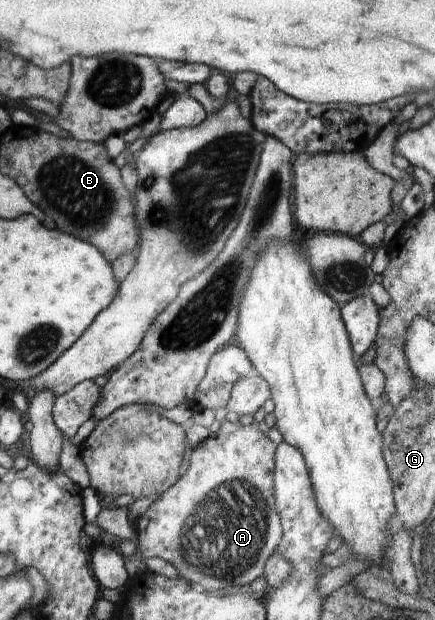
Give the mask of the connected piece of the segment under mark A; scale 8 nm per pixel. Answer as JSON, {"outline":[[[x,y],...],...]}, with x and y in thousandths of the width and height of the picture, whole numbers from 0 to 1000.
{"outline":[[[524,673],[508,681],[497,700],[444,721],[430,761],[313,837],[308,853],[329,902],[366,898],[379,903],[407,919],[416,934],[476,956],[510,956],[526,947],[563,945],[607,927],[609,910],[646,873],[648,848],[628,800],[634,716],[593,685],[586,681],[559,687]]]}

